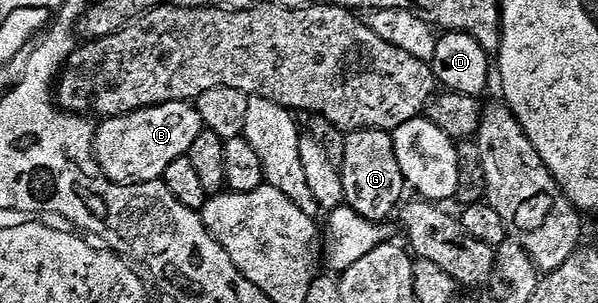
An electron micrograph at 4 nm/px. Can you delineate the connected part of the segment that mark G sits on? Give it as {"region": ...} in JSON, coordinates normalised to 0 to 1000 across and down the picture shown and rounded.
{"region":[[[602,422],[599,436],[582,439],[569,571],[575,670],[594,693],[594,706],[615,726],[644,733],[657,696],[659,710],[672,683],[679,657],[677,578],[674,561],[667,561],[667,521],[661,521],[661,482],[652,439],[635,436],[630,422]]]}

